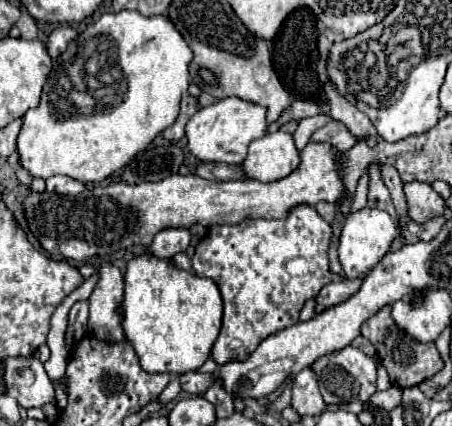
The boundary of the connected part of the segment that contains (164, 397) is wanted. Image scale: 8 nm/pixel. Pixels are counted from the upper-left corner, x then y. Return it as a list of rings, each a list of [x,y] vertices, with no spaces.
[[[176,377],[176,379],[172,379],[172,381],[170,381],[170,385],[162,391],[162,395],[160,395],[158,399],[160,399],[162,403],[168,403],[168,401],[176,399],[180,391],[182,391],[182,389],[180,389],[180,377]]]

